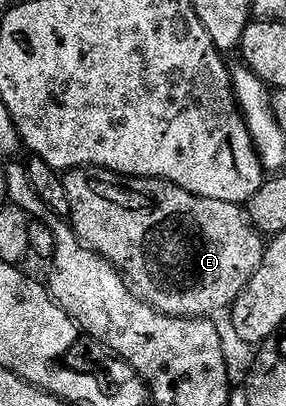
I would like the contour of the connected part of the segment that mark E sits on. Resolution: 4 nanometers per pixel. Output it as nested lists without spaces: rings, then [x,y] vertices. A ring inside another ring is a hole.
[[[86,166],[73,171],[64,177],[65,193],[69,199],[68,215],[73,216],[71,227],[77,234],[78,240],[91,251],[97,252],[102,258],[109,261],[118,272],[122,273],[130,285],[139,293],[146,304],[156,308],[164,316],[181,316],[184,320],[199,320],[202,318],[216,317],[216,312],[232,309],[233,303],[241,297],[241,292],[251,282],[251,278],[259,270],[263,262],[266,241],[262,233],[257,231],[257,227],[249,221],[248,211],[242,205],[231,202],[219,202],[211,198],[203,198],[175,186],[170,180],[164,178],[151,180],[148,178],[122,179],[115,172],[98,170],[92,166]]]

